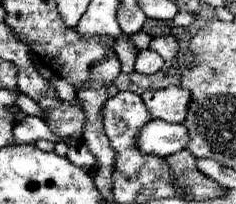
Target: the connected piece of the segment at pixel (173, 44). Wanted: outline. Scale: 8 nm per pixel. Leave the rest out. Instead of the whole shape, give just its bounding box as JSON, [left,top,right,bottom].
[149,36,179,62]

